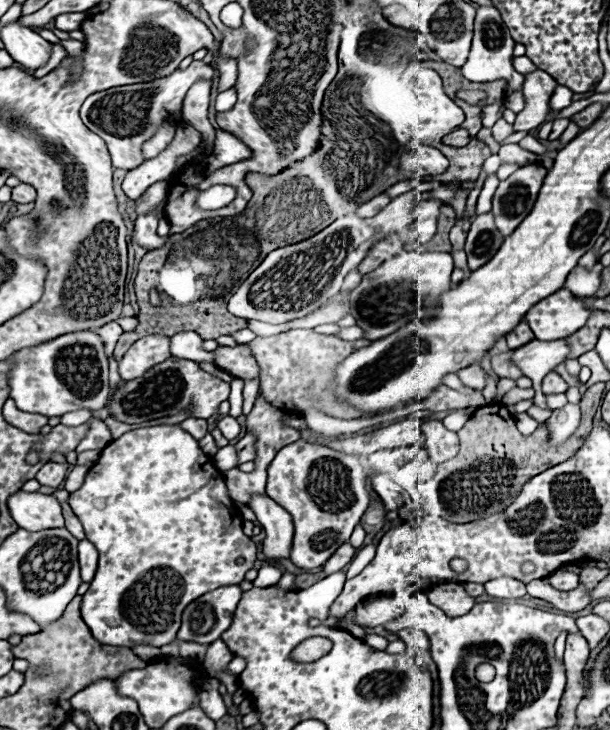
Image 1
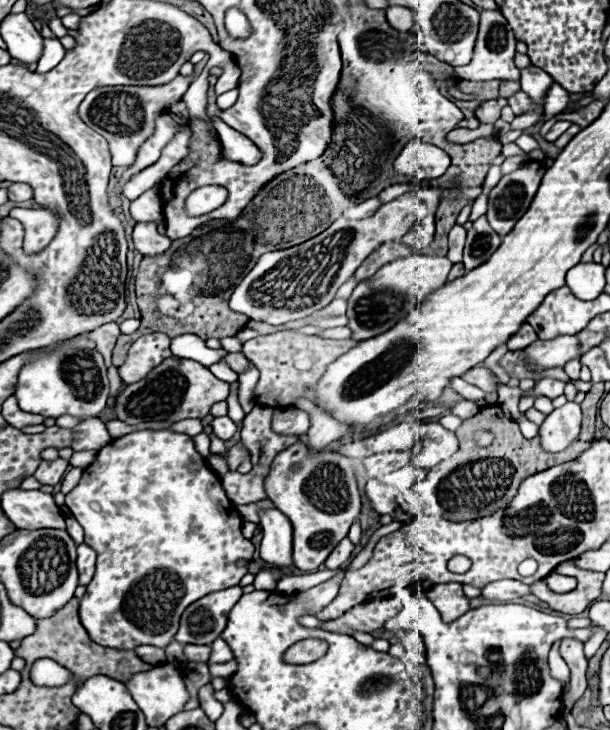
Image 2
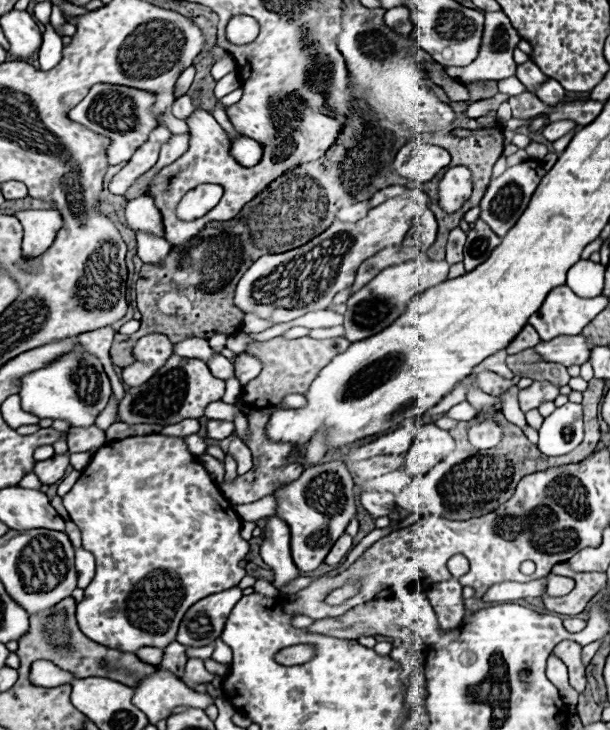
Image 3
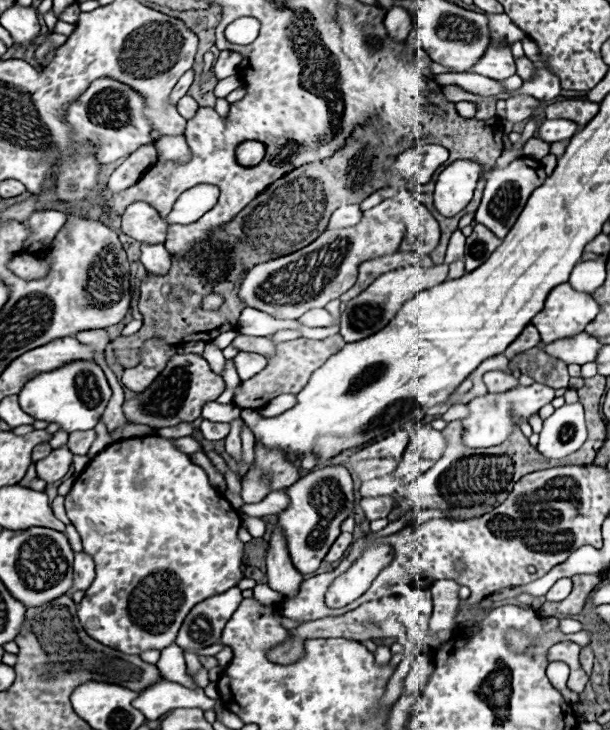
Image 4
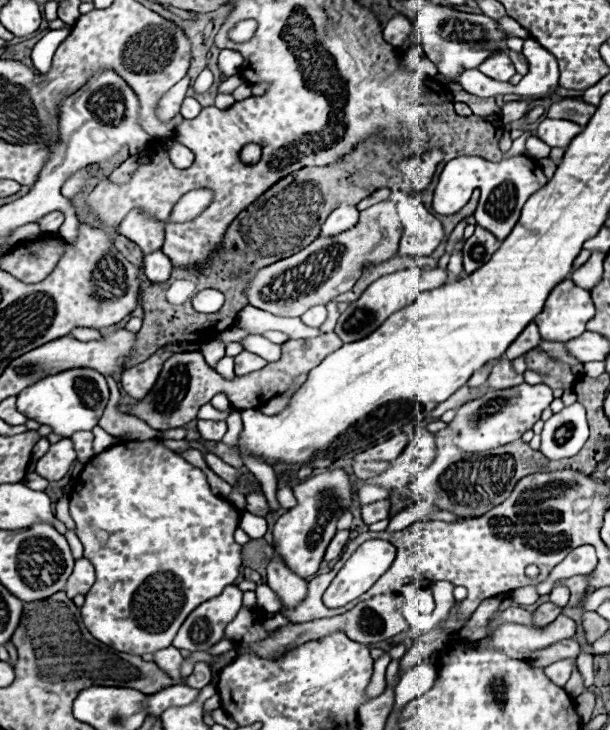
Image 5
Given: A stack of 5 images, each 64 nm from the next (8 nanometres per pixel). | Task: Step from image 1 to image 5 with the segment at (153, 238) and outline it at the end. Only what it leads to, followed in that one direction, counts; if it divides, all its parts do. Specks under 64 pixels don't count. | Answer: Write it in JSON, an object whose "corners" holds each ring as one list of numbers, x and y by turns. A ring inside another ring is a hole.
{"corners":[[156,250,144,258,144,272,152,284,162,284,170,278,172,264,170,264,168,256,164,256,160,250]]}

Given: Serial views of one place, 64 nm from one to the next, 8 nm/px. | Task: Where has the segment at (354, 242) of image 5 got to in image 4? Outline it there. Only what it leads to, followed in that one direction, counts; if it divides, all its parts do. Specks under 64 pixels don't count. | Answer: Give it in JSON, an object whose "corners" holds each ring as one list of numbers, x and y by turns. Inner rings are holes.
{"corners":[[388,198,366,210,356,226,326,230,322,236,318,236,318,240,294,254,254,266,240,286,240,298,246,302,246,306,282,320,300,318,310,308,324,308,330,300,354,286,358,266,362,262,394,254,398,250,406,232,402,214,400,201]]}

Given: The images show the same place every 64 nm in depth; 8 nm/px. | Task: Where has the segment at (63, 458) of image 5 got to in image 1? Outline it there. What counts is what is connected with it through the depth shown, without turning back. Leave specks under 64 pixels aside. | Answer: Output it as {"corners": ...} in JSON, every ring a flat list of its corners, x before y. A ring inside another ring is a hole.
{"corners":[[46,462,40,472,36,474,36,480,42,484,42,486,52,486,52,488,58,488,64,478,66,478,66,470,68,470,68,464,58,464,58,462]]}

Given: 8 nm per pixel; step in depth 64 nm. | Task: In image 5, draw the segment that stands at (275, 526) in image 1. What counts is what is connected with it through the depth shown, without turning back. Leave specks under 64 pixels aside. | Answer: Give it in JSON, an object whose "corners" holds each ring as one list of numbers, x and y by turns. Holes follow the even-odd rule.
{"corners":[[274,554,272,562,268,564,268,586,276,592,278,600,280,600,280,614,286,616,286,612,290,608,296,608,304,596,306,596,306,588,308,582,300,576,296,576,294,572,290,572,280,556]]}

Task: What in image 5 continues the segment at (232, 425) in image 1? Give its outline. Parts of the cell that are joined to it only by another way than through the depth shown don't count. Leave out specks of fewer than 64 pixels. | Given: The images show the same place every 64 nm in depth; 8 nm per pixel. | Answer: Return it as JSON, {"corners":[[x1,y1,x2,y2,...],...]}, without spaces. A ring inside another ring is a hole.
{"corners":[[198,420,198,432,202,440,220,442,226,432,226,422,224,420]]}

